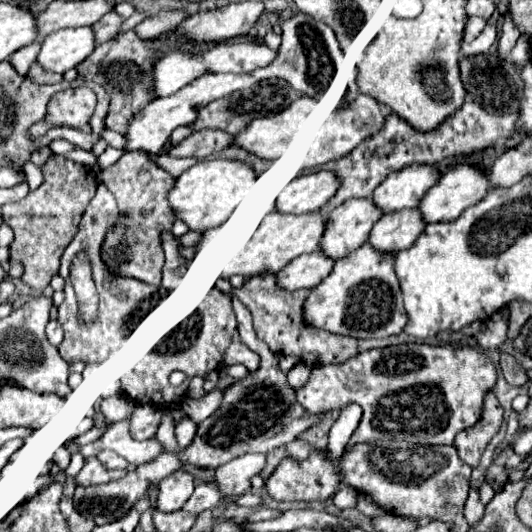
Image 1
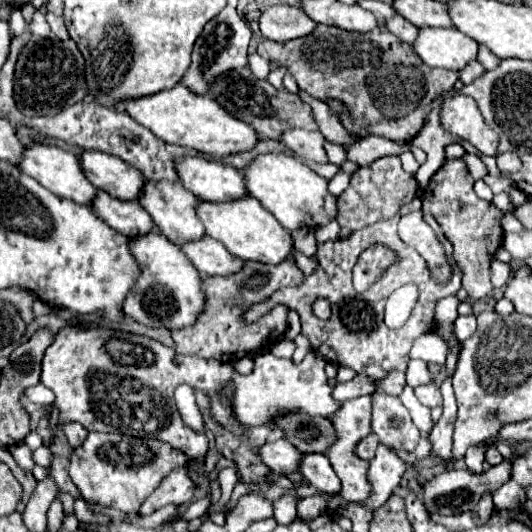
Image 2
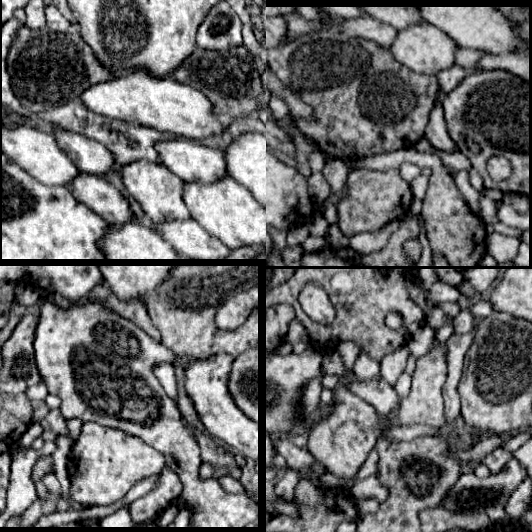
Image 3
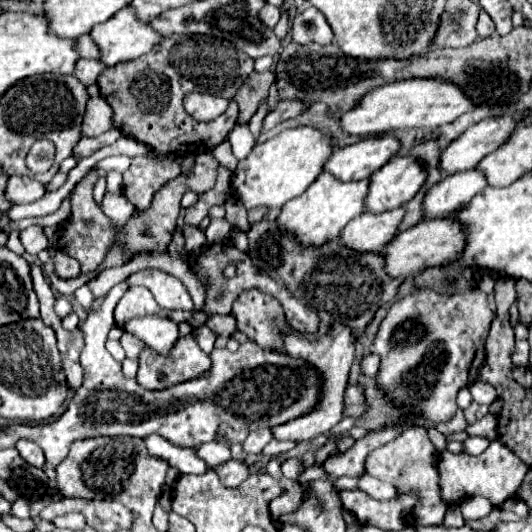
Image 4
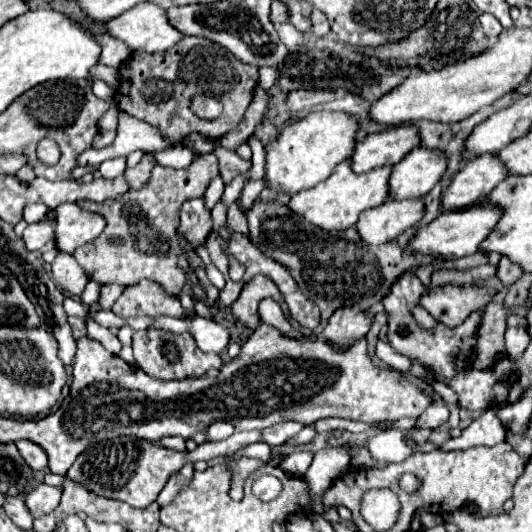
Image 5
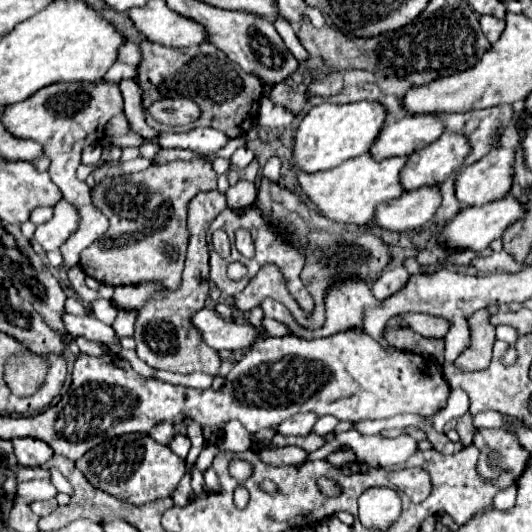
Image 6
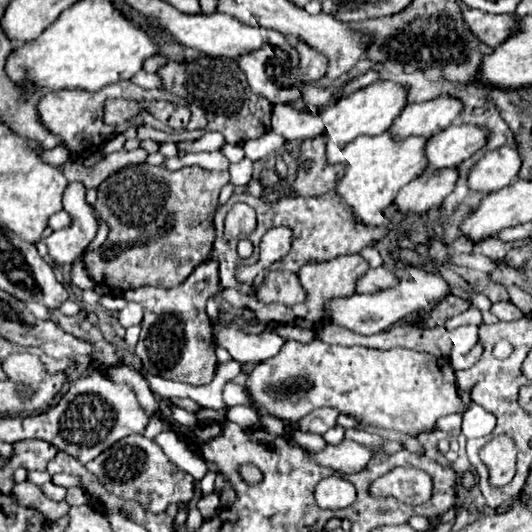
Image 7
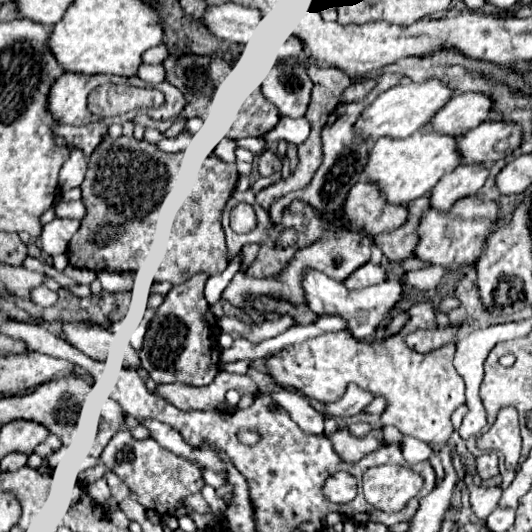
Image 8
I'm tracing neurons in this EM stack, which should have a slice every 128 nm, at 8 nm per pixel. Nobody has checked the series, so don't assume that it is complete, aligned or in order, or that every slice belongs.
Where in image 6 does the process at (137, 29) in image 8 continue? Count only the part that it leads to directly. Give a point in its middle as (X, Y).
(70, 42)

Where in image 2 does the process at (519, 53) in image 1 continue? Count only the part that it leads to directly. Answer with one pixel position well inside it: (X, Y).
(16, 21)

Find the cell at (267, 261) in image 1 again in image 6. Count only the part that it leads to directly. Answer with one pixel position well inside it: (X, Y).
(349, 195)

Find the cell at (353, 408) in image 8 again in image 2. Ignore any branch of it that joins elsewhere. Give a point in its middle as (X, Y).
(314, 468)

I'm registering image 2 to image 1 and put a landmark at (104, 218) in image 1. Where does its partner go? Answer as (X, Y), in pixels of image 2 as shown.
(418, 225)

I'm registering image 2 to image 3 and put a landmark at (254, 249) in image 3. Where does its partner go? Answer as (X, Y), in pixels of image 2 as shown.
(252, 256)

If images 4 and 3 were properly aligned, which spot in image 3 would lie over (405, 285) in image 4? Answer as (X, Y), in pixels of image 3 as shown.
(118, 280)

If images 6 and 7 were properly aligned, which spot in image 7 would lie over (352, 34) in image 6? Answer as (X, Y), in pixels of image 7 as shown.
(348, 28)

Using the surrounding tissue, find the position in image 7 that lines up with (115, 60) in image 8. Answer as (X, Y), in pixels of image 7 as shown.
(125, 69)

